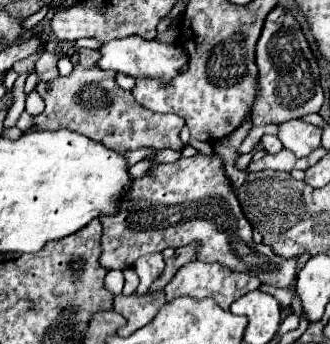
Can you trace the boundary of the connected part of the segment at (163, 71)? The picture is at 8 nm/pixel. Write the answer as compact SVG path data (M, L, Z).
M127 36L121 40L111 40L107 44L103 44L97 52L99 52L99 60L97 66L103 70L113 70L113 72L123 72L135 78L143 78L143 76L159 76L165 80L171 80L175 74L179 74L179 70L187 64L187 54L179 44L161 44L157 40L145 40L145 38L135 38L135 36Z

